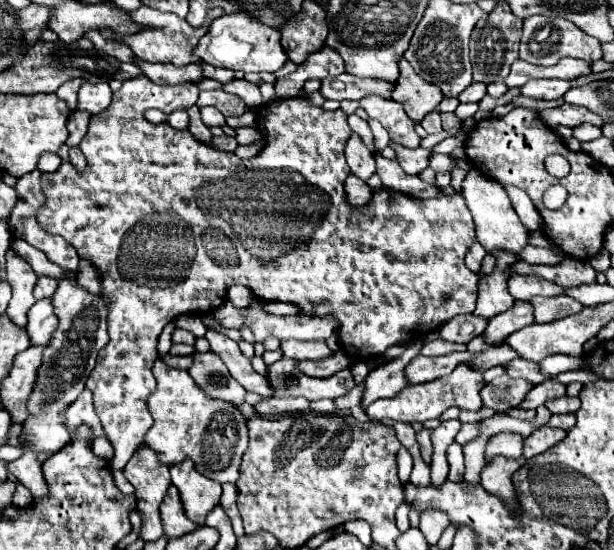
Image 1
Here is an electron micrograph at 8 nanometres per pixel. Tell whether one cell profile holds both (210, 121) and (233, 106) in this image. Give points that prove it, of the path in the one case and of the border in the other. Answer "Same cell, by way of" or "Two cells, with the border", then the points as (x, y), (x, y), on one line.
Two cells, with the border (200, 108), (206, 106), (215, 107), (215, 109), (218, 109), (226, 118)

